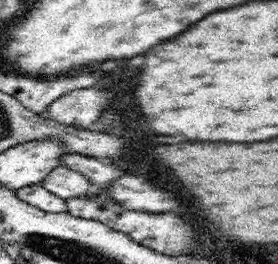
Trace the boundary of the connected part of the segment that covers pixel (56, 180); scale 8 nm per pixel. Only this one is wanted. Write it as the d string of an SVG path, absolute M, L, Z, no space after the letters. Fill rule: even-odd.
M65 165L53 169L41 183L47 190L54 192L64 201L91 194L94 191L94 185L86 174Z

